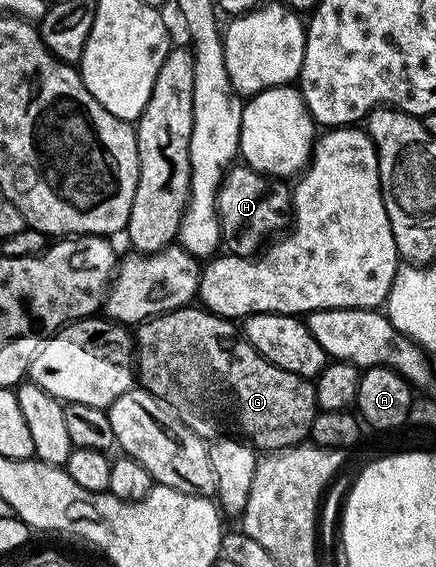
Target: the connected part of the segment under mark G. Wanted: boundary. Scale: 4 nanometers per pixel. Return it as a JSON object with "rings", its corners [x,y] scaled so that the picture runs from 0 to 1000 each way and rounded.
{"rings":[[[459,538],[378,549],[319,571],[307,584],[307,654],[319,681],[385,716],[447,767],[472,778],[493,776],[521,746],[534,746],[578,788],[606,799],[642,795],[690,780],[713,762],[729,723],[725,684],[709,670],[603,633],[534,564],[489,556]]]}

